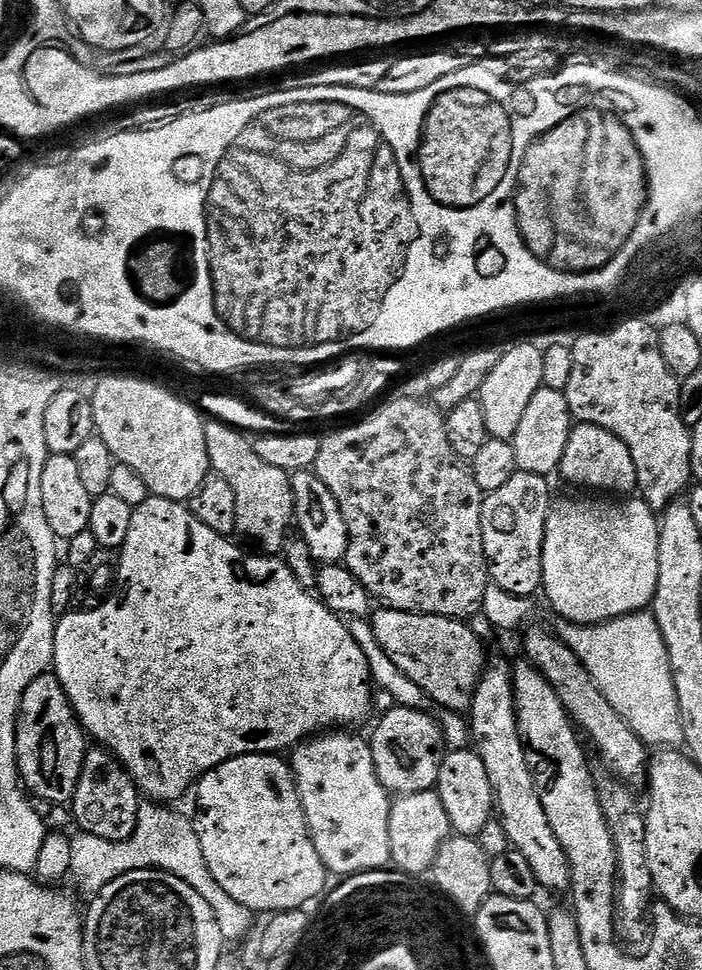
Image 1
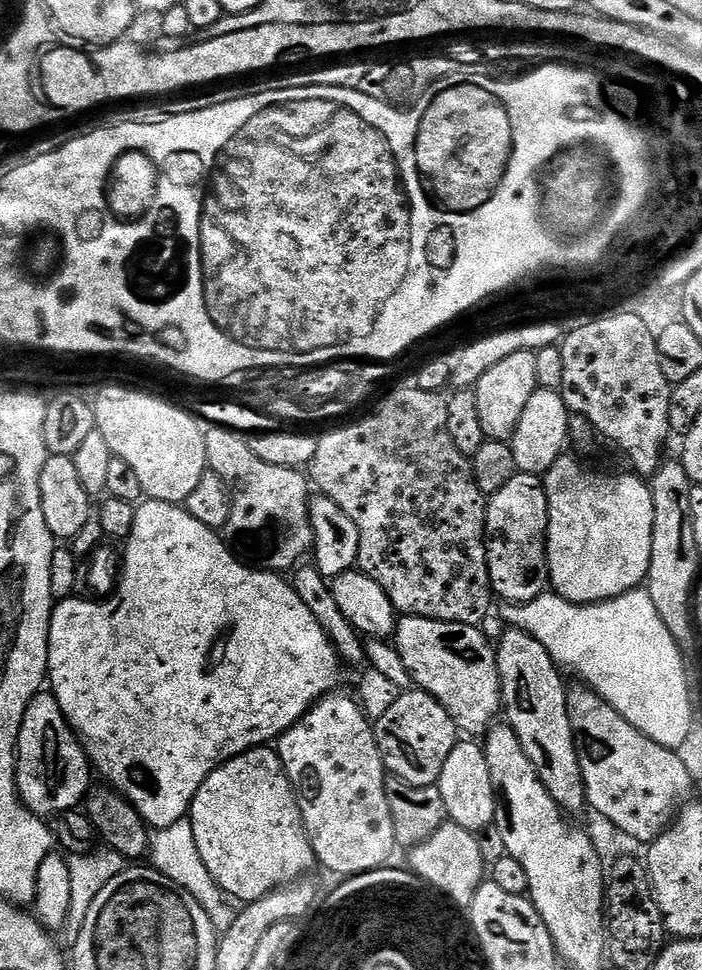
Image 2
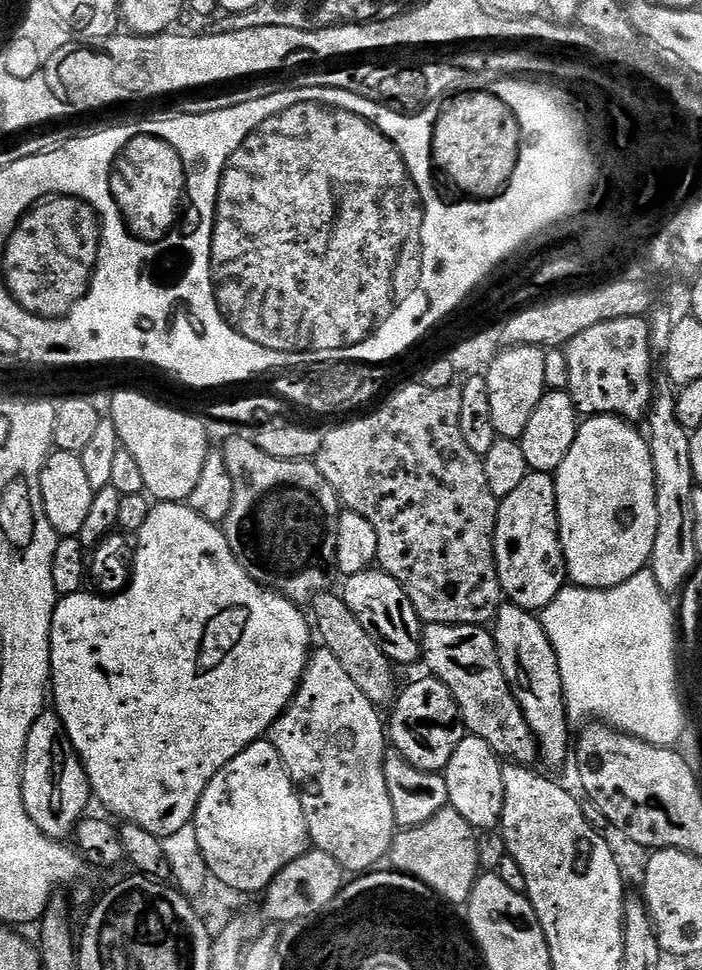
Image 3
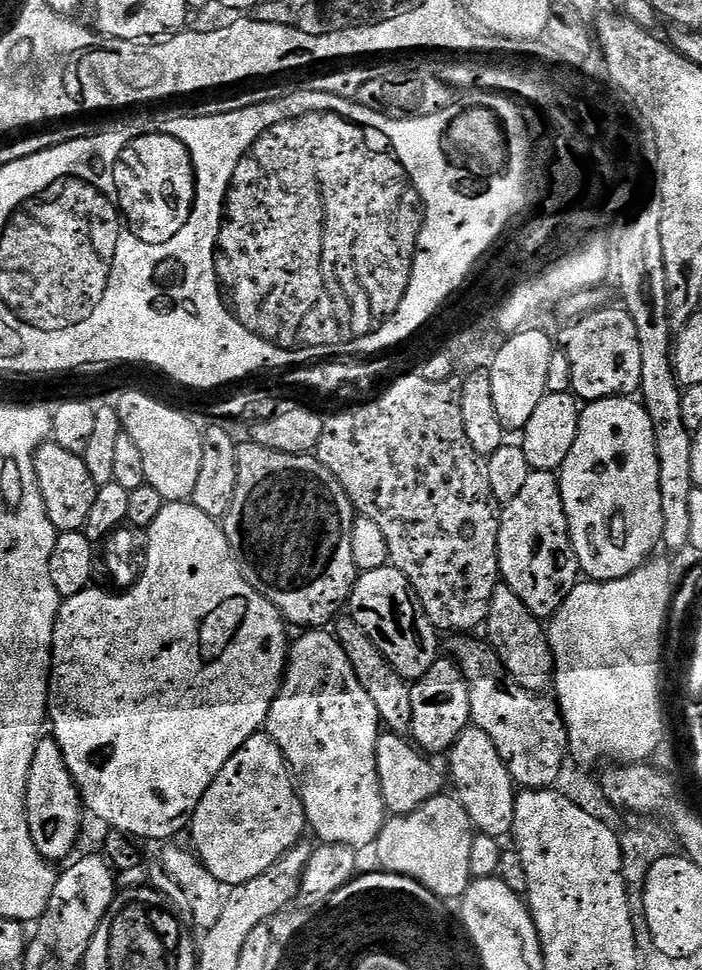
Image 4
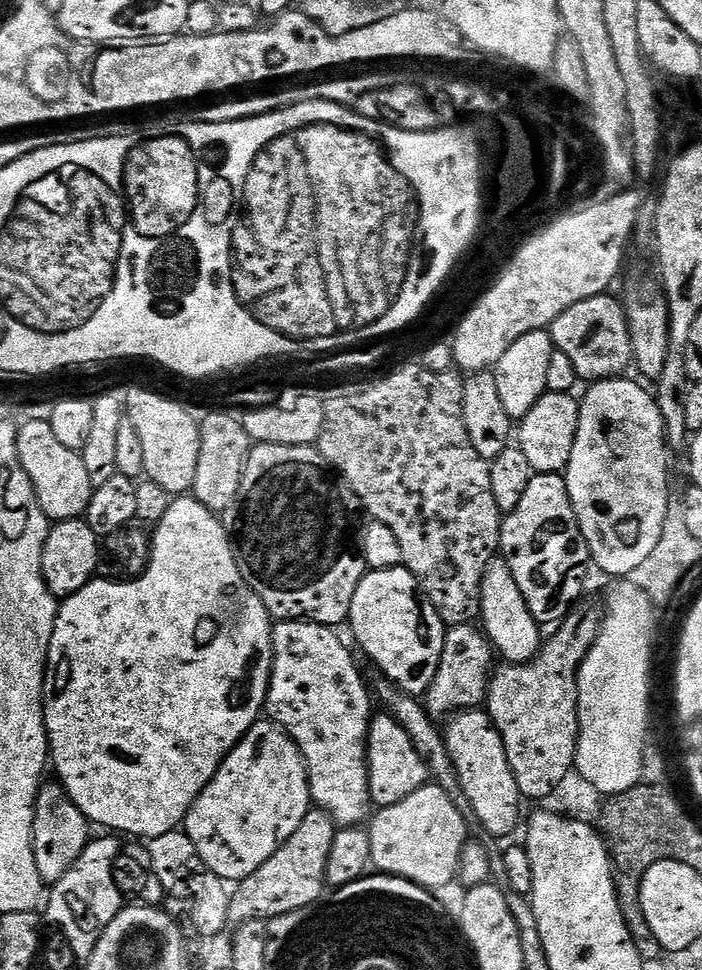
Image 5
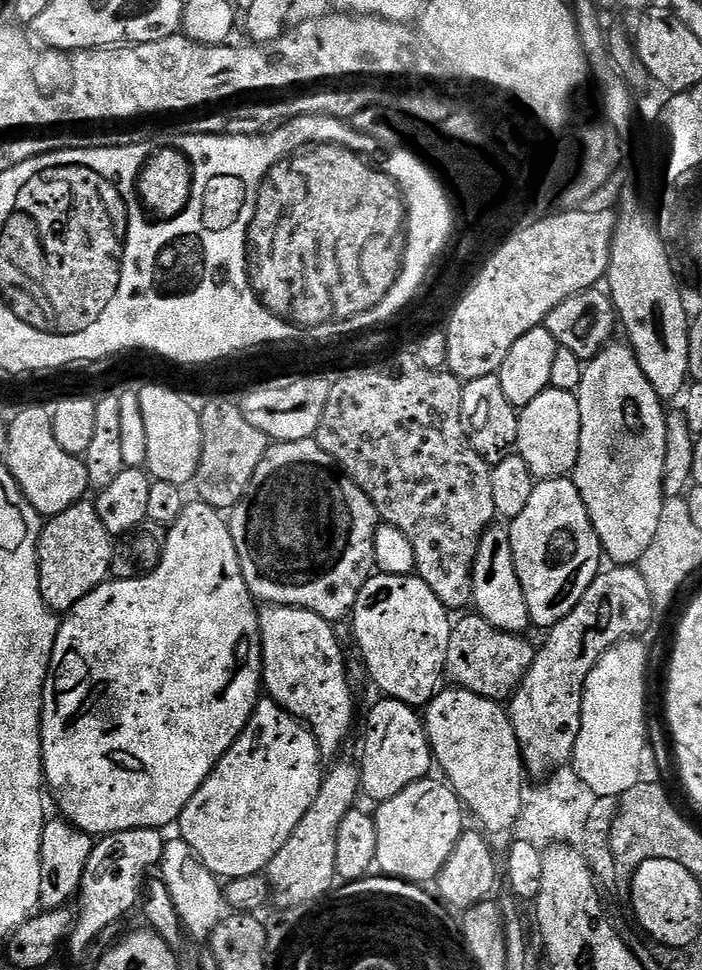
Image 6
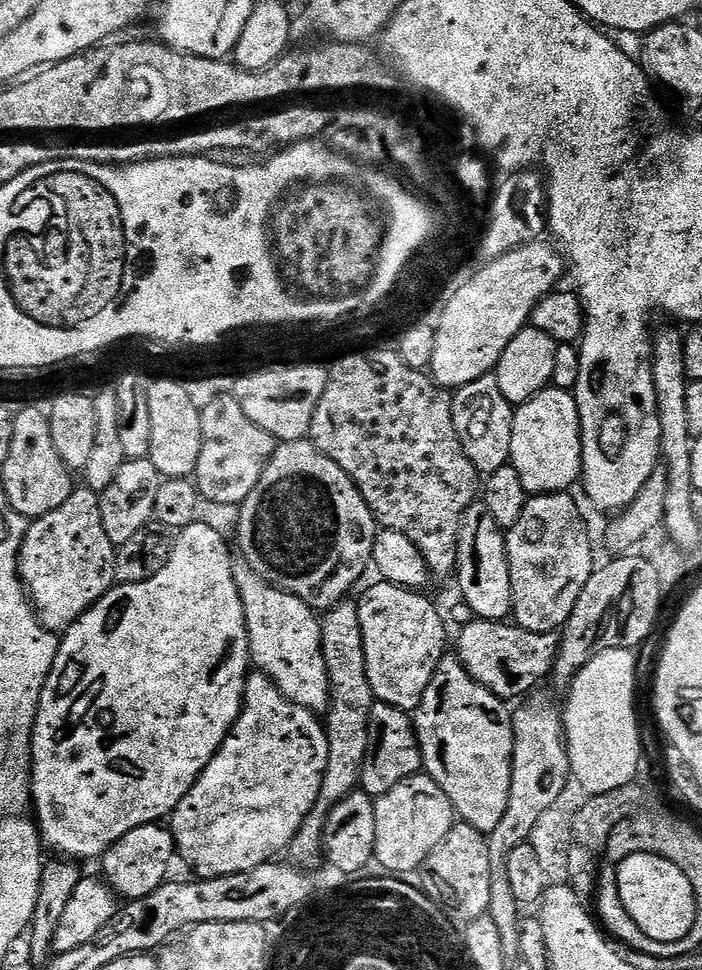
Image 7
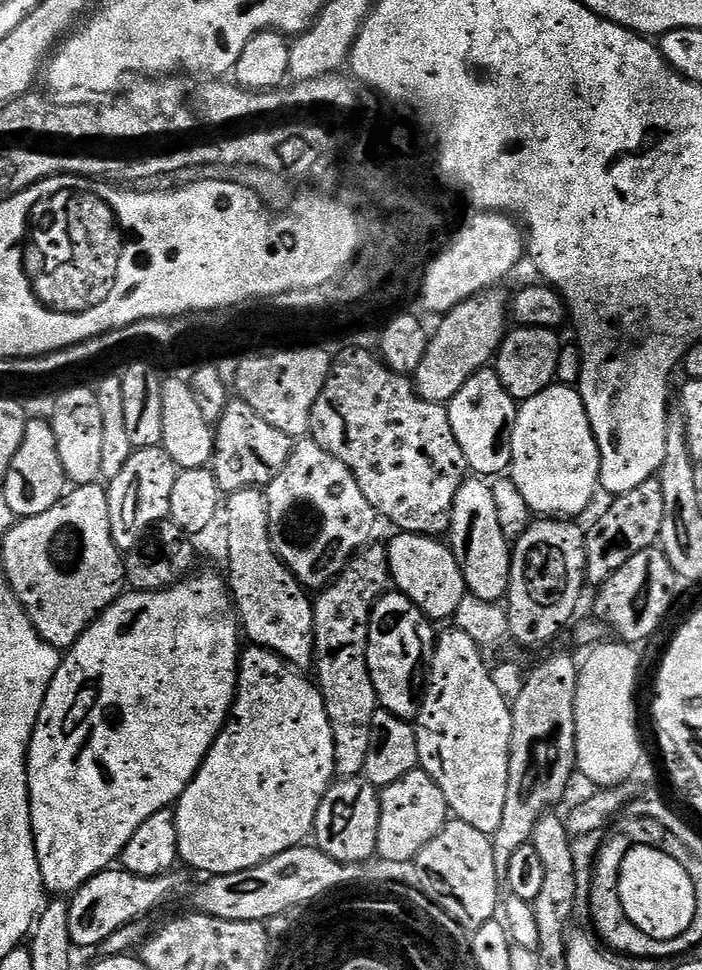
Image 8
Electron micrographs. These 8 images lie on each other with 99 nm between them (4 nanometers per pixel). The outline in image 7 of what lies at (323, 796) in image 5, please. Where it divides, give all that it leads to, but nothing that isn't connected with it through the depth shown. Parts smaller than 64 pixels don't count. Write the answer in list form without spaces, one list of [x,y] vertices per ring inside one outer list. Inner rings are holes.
[[[237,567],[236,581],[246,614],[253,665],[272,677],[290,702],[317,714],[327,713],[332,707],[332,683],[324,657],[321,617],[302,598],[267,584],[253,568]]]

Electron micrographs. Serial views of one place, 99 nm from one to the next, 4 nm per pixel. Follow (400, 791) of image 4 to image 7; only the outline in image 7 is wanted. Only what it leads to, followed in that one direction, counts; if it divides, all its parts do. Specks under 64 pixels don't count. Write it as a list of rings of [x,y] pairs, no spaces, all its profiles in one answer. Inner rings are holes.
[[[379,702],[373,703],[368,727],[368,753],[360,775],[362,791],[373,798],[385,796],[406,778],[417,775],[421,771],[423,762],[413,717],[401,708]]]

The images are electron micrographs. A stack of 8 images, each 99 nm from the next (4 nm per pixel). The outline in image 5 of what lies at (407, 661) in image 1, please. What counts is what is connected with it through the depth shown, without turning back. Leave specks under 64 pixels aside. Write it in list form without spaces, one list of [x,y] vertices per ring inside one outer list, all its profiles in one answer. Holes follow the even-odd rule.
[[[580,602],[560,621],[552,637],[545,639],[540,652],[525,664],[508,664],[497,667],[488,681],[486,711],[494,722],[498,734],[502,738],[502,746],[506,746],[506,758],[510,762],[510,770],[514,774],[514,782],[518,782],[518,790],[525,801],[538,800],[544,802],[554,793],[562,778],[573,772],[576,763],[576,747],[580,737],[580,719],[578,718],[578,682],[580,663],[593,642],[602,623],[601,609],[592,604]]]

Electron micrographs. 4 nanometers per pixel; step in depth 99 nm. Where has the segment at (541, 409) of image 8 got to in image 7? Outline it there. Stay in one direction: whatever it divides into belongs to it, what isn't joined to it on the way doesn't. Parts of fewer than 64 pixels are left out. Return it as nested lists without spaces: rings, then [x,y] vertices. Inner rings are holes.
[[[549,386],[530,398],[525,404],[515,409],[512,417],[514,422],[514,438],[512,439],[511,467],[518,470],[522,478],[522,486],[530,494],[551,494],[568,492],[571,484],[581,479],[584,471],[582,462],[582,434],[580,433],[580,415],[575,395],[569,389]]]

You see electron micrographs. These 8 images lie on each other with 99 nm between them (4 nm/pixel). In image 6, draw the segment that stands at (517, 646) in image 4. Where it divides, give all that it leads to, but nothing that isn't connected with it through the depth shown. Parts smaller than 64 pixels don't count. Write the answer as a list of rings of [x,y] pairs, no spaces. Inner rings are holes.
[[[499,526],[487,528],[480,539],[480,545],[472,563],[472,604],[475,611],[490,626],[506,632],[524,634],[527,633],[527,628],[530,628],[526,598],[518,582],[508,528],[500,527],[502,528]]]

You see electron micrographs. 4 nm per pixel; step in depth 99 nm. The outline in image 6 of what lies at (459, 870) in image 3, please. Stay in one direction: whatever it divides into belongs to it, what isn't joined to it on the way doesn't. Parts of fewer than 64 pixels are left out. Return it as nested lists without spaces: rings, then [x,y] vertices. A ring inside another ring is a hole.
[[[425,778],[406,786],[402,794],[383,801],[374,812],[378,850],[375,867],[385,877],[409,881],[414,885],[424,886],[435,881],[436,875],[446,866],[450,850],[458,838],[466,831],[463,814],[466,811],[459,796],[451,784],[443,779]]]

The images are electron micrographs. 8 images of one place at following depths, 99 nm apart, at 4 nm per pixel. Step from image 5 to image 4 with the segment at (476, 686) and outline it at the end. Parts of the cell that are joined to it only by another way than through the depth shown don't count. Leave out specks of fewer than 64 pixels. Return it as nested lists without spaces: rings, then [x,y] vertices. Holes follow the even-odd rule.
[[[439,657],[435,665],[410,687],[413,716],[410,734],[416,746],[432,756],[451,751],[457,738],[471,723],[469,686],[455,661],[446,658]]]

